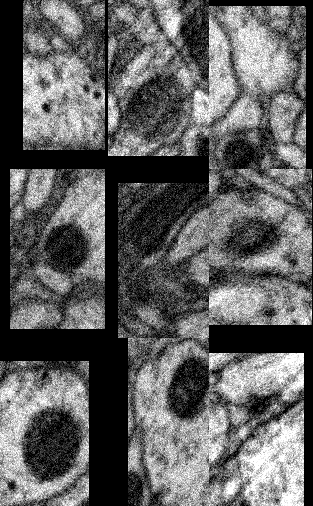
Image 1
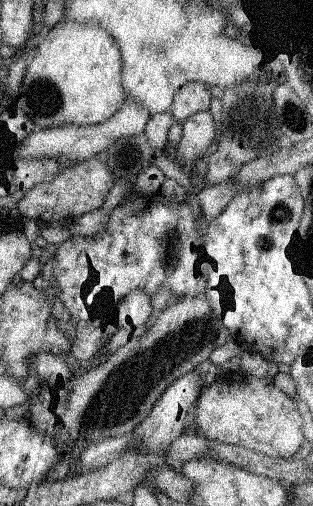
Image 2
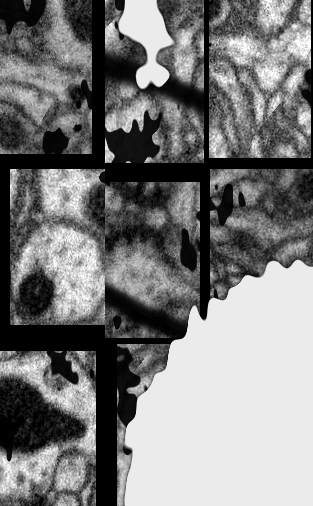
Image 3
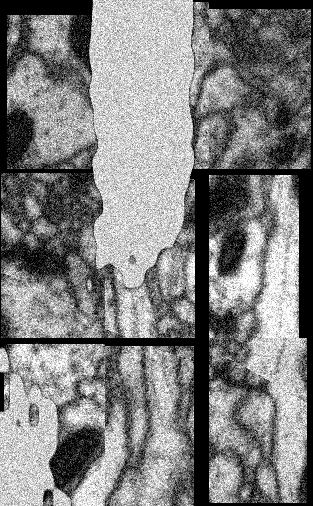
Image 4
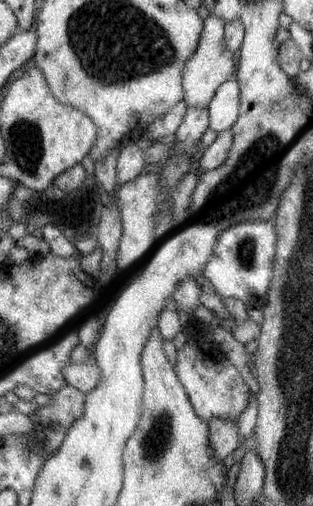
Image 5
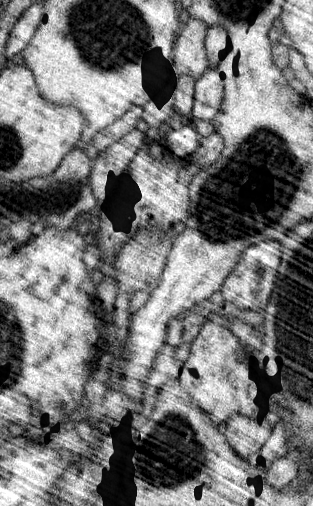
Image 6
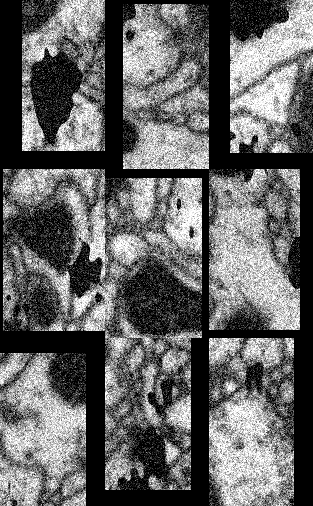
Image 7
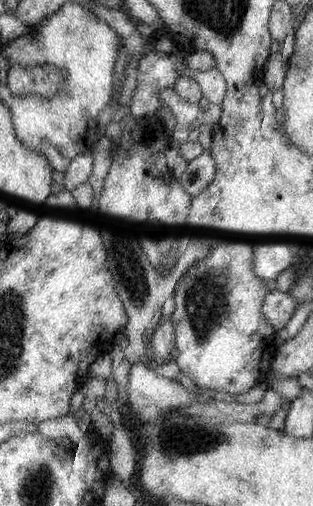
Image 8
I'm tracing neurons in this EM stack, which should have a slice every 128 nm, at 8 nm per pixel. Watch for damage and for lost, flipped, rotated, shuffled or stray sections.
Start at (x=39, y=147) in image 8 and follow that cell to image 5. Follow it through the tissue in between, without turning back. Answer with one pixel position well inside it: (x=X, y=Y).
(x=107, y=53)

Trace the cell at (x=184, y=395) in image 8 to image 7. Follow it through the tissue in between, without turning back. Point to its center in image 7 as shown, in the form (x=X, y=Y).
(x=124, y=247)

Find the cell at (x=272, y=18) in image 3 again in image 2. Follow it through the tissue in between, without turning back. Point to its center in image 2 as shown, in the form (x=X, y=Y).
(x=197, y=130)

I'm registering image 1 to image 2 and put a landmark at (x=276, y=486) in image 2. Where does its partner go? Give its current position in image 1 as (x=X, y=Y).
(x=303, y=296)

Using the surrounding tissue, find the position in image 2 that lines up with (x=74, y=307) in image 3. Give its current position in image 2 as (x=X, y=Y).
(x=77, y=123)

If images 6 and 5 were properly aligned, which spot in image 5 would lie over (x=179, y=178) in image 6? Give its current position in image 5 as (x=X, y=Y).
(x=181, y=185)

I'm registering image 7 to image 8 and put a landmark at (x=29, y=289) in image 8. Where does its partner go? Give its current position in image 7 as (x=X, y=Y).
(x=226, y=460)

